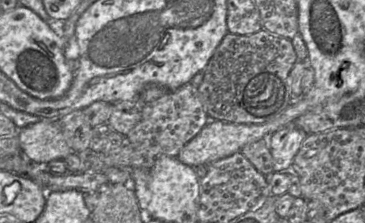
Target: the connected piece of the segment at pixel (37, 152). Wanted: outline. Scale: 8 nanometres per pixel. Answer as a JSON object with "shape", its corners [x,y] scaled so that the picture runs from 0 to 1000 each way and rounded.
{"shape":[[[153,543],[77,561],[49,583],[47,614],[66,700],[104,735],[129,735],[151,713],[175,717],[203,686]]]}

